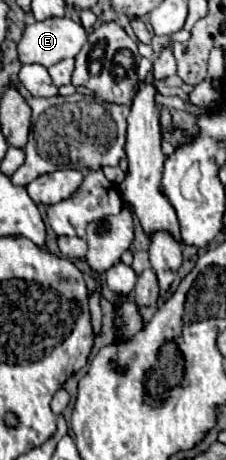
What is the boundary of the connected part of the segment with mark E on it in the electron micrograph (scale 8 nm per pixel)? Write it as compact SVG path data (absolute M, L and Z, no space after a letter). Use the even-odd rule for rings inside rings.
M46 19L28 25L18 43L22 63L52 67L62 59L76 57L86 43L86 31L72 19Z

